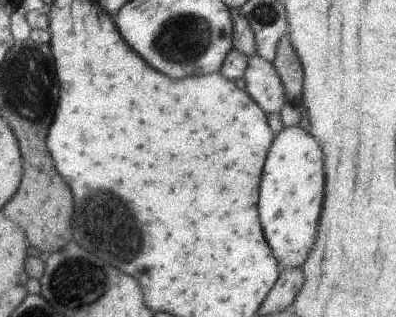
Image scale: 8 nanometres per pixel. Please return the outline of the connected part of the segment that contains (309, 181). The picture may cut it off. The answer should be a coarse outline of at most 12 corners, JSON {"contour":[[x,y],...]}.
{"contour":[[300,126],[270,144],[258,215],[279,269],[300,267],[324,195]]}

